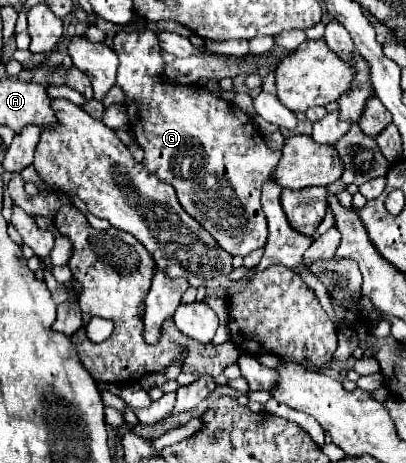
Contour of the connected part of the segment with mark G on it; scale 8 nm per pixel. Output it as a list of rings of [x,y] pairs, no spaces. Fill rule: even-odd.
[[[117,32],[113,50],[119,56],[117,86],[125,94],[129,128],[145,150],[143,166],[169,182],[183,210],[195,218],[231,256],[247,256],[267,242],[267,220],[261,210],[261,186],[273,174],[281,152],[267,148],[253,120],[235,104],[197,84],[185,88],[163,76],[163,56],[155,32]]]

